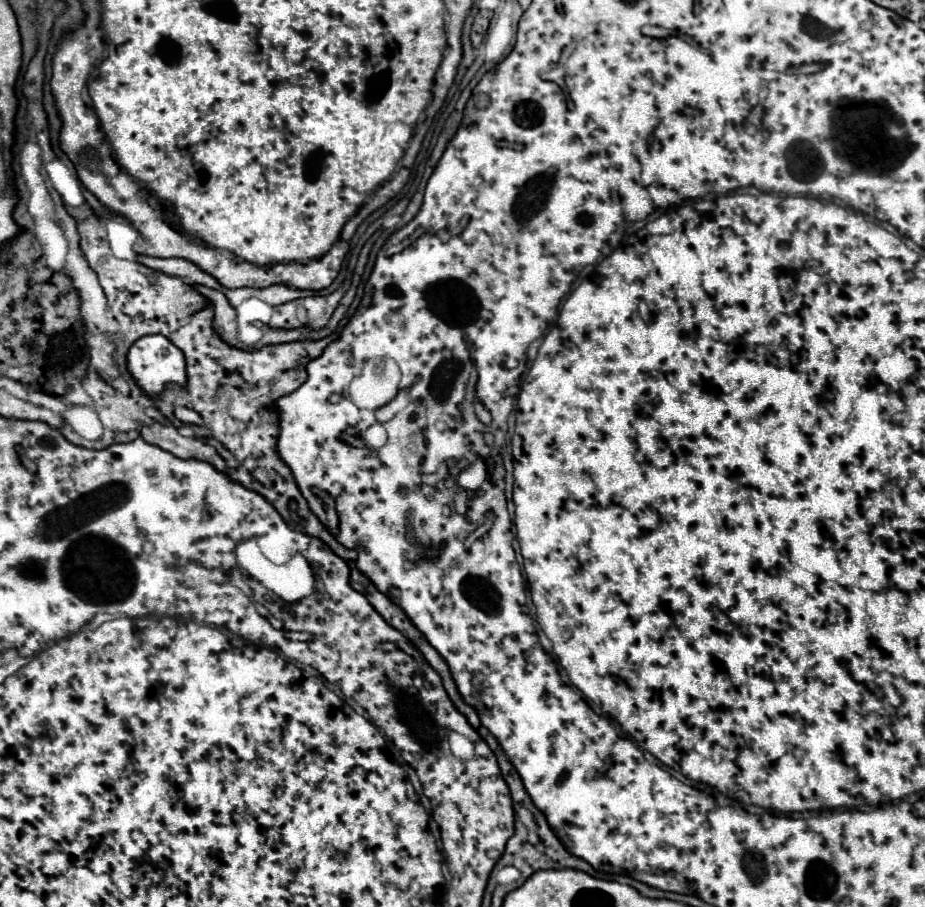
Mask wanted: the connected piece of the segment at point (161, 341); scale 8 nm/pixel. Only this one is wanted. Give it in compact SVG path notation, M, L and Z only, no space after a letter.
M160 334L142 336L132 344L128 370L150 396L158 396L166 384L186 384L184 354Z

